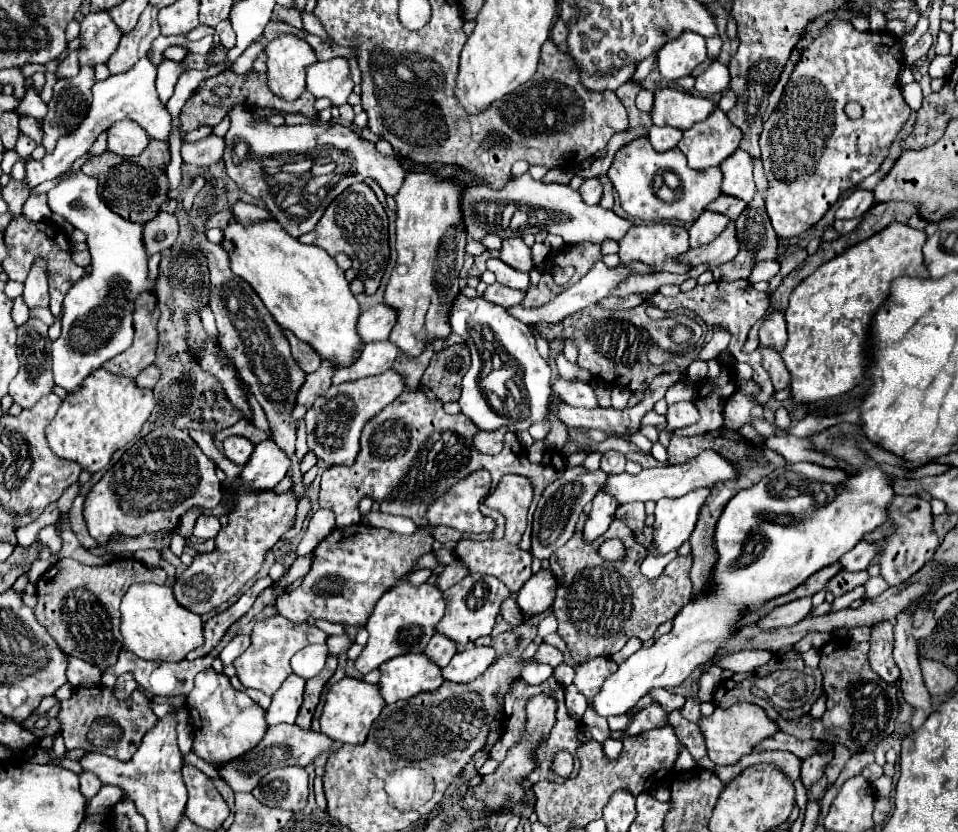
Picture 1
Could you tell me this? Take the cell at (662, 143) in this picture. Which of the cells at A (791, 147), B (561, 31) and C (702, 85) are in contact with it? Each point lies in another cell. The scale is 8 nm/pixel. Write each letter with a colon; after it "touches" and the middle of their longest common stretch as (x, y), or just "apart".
A: apart
B: apart
C: apart

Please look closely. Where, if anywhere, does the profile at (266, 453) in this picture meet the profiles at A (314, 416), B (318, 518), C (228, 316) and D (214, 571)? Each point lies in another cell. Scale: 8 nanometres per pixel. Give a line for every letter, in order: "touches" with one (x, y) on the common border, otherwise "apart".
A: apart
B: apart
C: touches (280, 449)
D: touches (249, 491)

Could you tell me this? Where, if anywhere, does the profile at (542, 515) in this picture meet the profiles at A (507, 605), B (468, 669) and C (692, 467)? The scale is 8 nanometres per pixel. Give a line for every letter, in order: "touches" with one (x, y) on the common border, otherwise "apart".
A: apart
B: apart
C: touches (601, 483)

